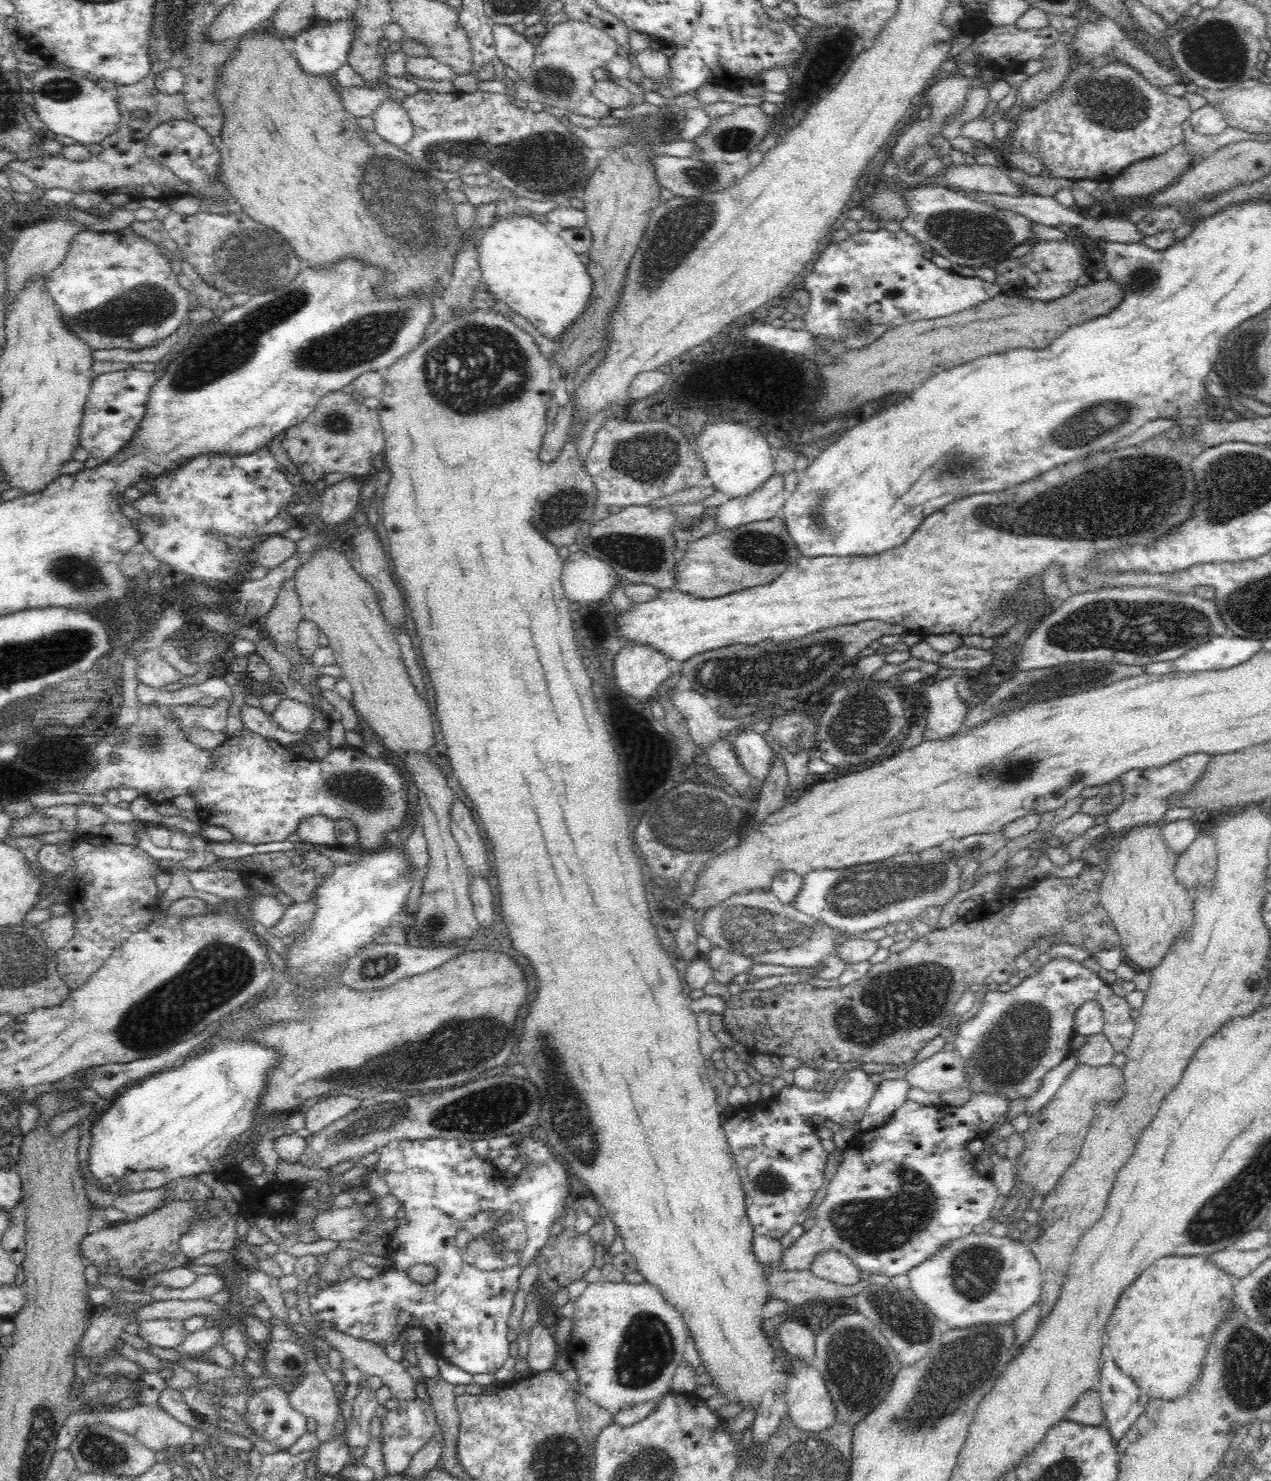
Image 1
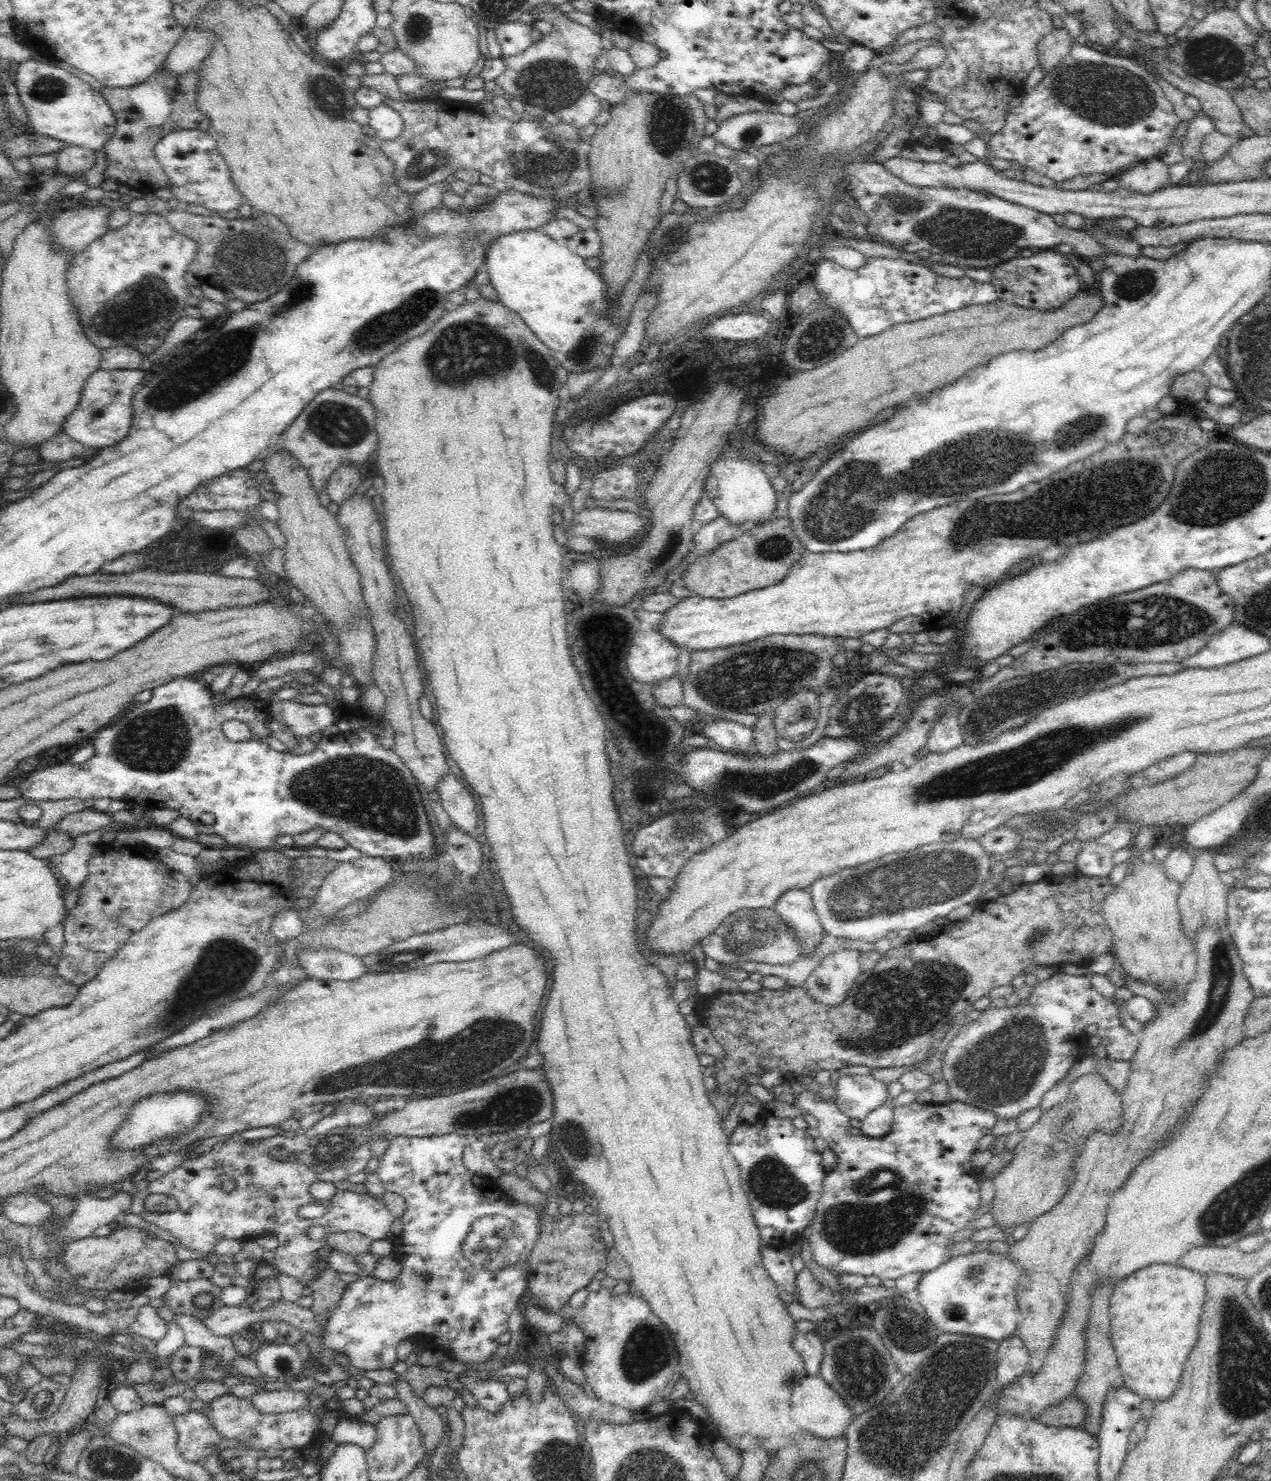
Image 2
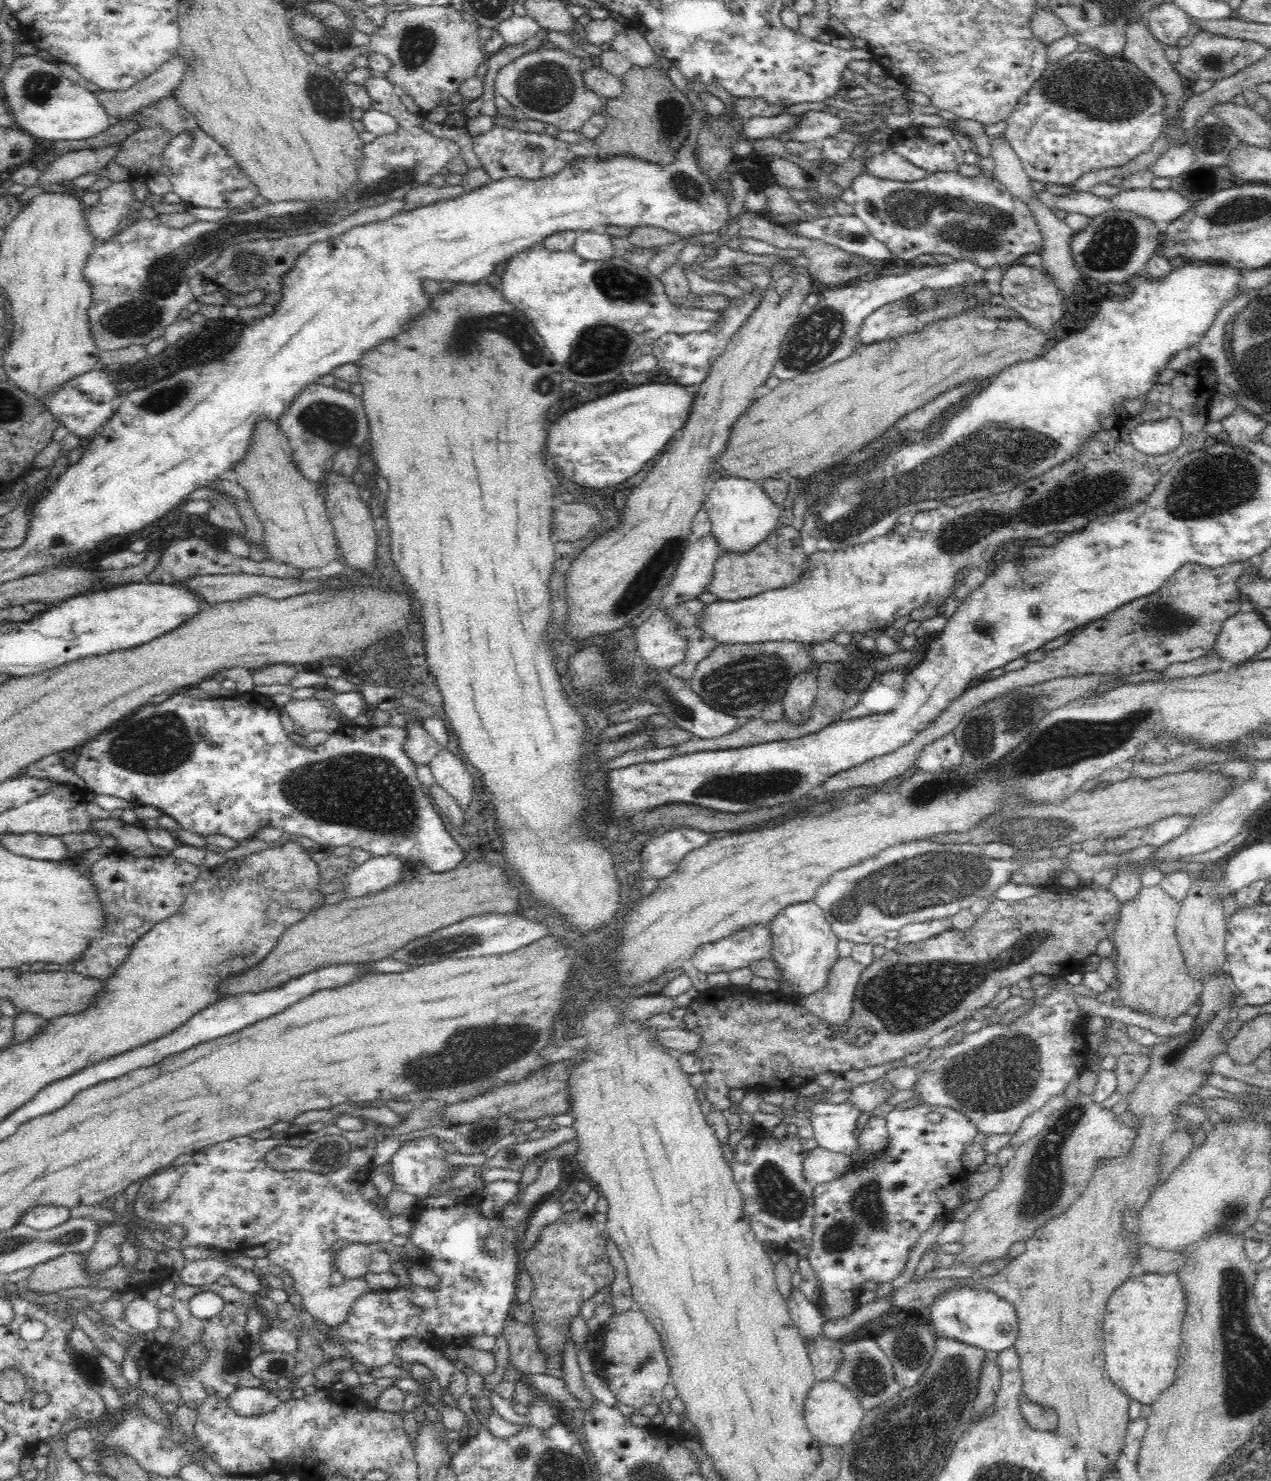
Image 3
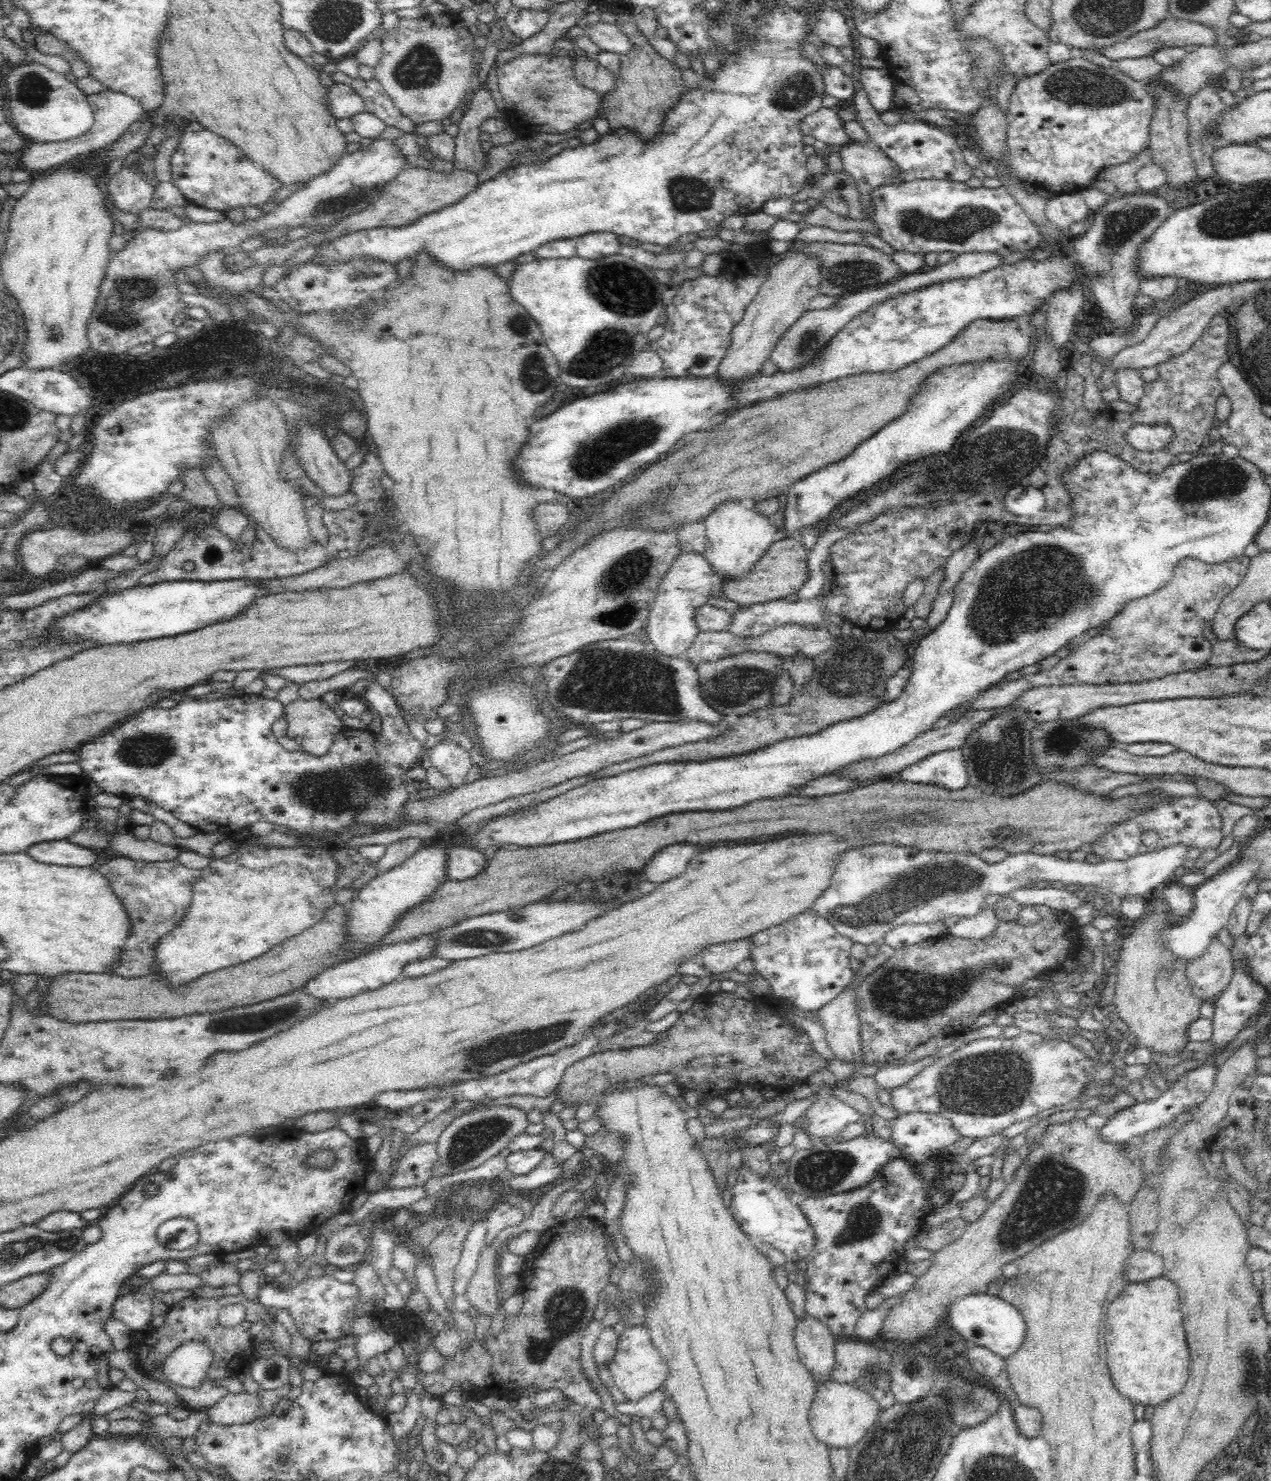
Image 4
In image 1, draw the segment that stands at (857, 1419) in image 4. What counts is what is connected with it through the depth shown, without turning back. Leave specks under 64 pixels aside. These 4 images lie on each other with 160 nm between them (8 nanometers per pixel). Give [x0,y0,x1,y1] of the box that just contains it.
[786,1364,837,1432]

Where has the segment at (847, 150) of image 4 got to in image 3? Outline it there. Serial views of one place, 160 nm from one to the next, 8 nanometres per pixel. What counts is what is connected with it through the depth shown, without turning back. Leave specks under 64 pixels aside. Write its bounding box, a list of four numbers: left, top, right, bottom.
[865,149,934,183]

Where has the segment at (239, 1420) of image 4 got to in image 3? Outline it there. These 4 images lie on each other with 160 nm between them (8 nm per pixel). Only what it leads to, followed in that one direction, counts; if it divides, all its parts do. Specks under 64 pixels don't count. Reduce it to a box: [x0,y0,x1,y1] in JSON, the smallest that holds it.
[228,1386,282,1416]

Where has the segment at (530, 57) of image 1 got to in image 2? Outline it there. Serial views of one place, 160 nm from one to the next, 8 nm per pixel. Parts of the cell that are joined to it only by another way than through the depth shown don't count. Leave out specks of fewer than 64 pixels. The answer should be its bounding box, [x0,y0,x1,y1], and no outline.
[494,21,533,56]

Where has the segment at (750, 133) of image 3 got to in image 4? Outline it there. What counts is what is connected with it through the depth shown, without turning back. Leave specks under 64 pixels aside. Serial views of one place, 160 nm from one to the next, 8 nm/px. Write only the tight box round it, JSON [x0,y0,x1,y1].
[799,108,852,147]

